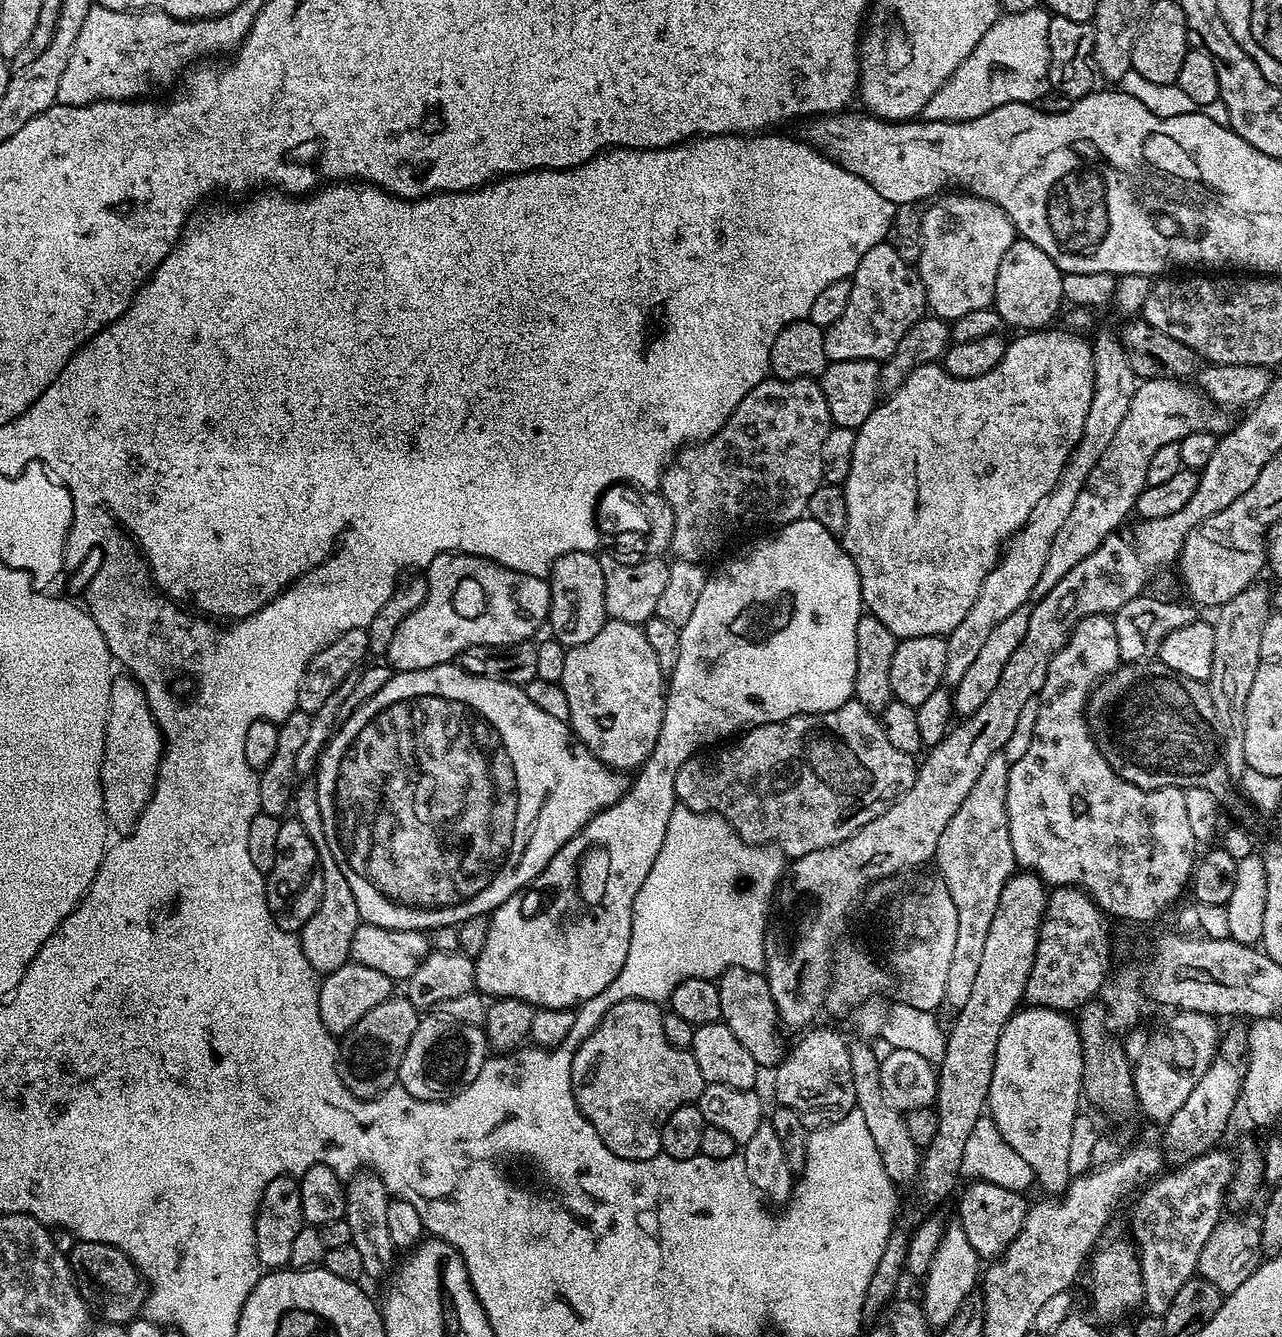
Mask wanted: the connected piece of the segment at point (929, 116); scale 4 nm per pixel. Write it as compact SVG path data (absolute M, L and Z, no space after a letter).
M1043 7L1001 15L994 26L982 34L982 42L974 46L970 58L966 58L966 62L962 62L930 98L930 102L926 102L923 119L950 122L982 118L982 114L990 114L990 110L1010 102L1031 104L1039 101L1050 88L1049 30L1050 16Z

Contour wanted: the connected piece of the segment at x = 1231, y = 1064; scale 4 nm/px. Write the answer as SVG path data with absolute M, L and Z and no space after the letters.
M1243 1027L1232 1028L1219 1037L1216 1053L1209 1064L1209 1069L1199 1079L1190 1093L1190 1098L1182 1102L1182 1110L1174 1114L1163 1125L1163 1147L1166 1156L1173 1165L1179 1166L1204 1152L1211 1152L1217 1147L1220 1135L1228 1128L1228 1119L1232 1111L1237 1110L1241 1099L1244 1072L1247 1070L1247 1034Z

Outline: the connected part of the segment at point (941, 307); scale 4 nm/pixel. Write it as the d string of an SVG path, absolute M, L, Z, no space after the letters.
M941 194L931 201L922 212L922 250L918 271L924 287L924 298L931 315L941 320L954 321L973 310L993 307L996 298L998 266L1006 250L1018 238L1012 219L992 200L967 194Z

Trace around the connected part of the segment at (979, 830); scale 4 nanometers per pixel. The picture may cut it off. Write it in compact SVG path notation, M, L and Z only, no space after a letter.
M995 752L986 766L982 766L982 772L978 774L978 780L970 786L970 794L966 794L966 800L946 822L946 830L942 830L942 838L938 838L938 850L934 857L937 864L938 875L946 882L946 890L950 890L950 898L954 898L954 906L958 910L958 934L954 941L954 962L950 962L950 974L946 982L946 994L944 995L947 1007L959 1010L966 1006L966 998L974 983L974 977L982 959L982 949L986 943L986 934L990 931L990 922L994 919L994 910L998 906L998 894L1002 894L1002 886L1017 871L1018 865L1014 858L1014 850L1010 846L1010 830L1008 829L1008 815L1006 814L1006 790L1008 789L1008 769L1010 762L1004 757L1003 752Z

